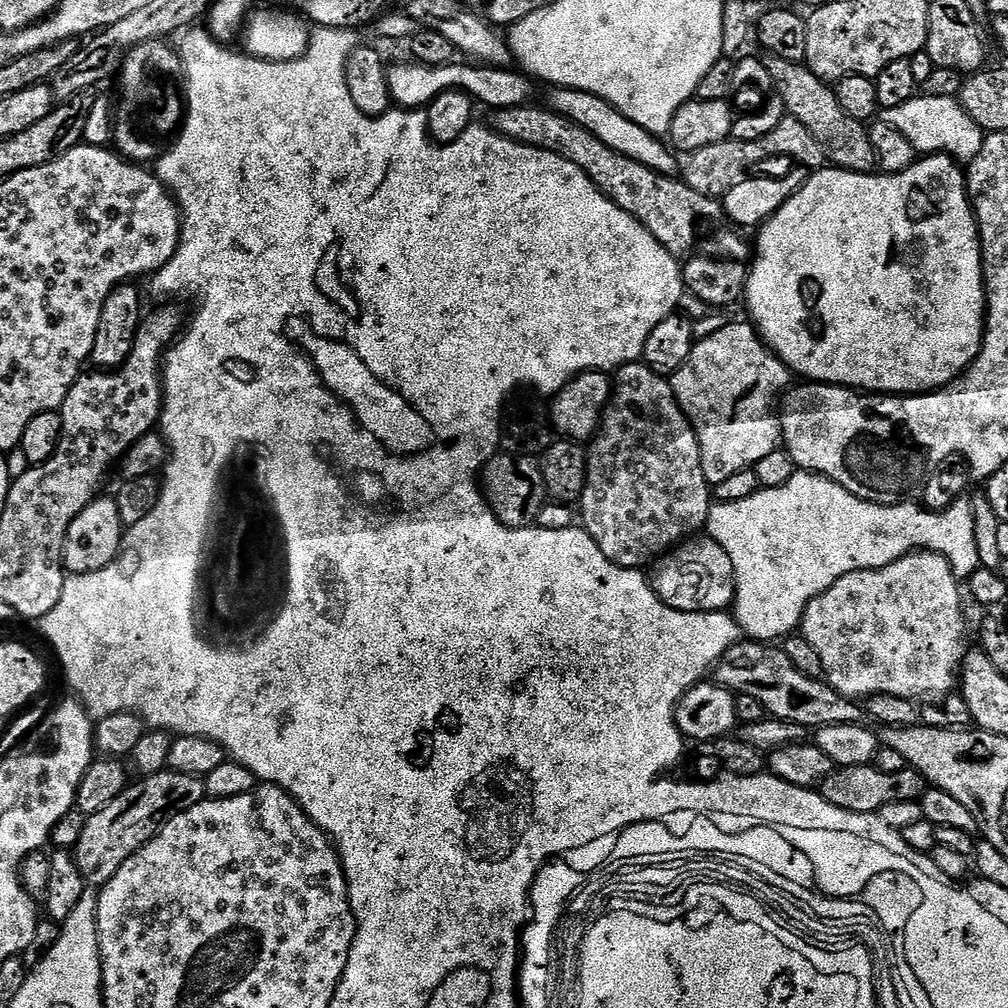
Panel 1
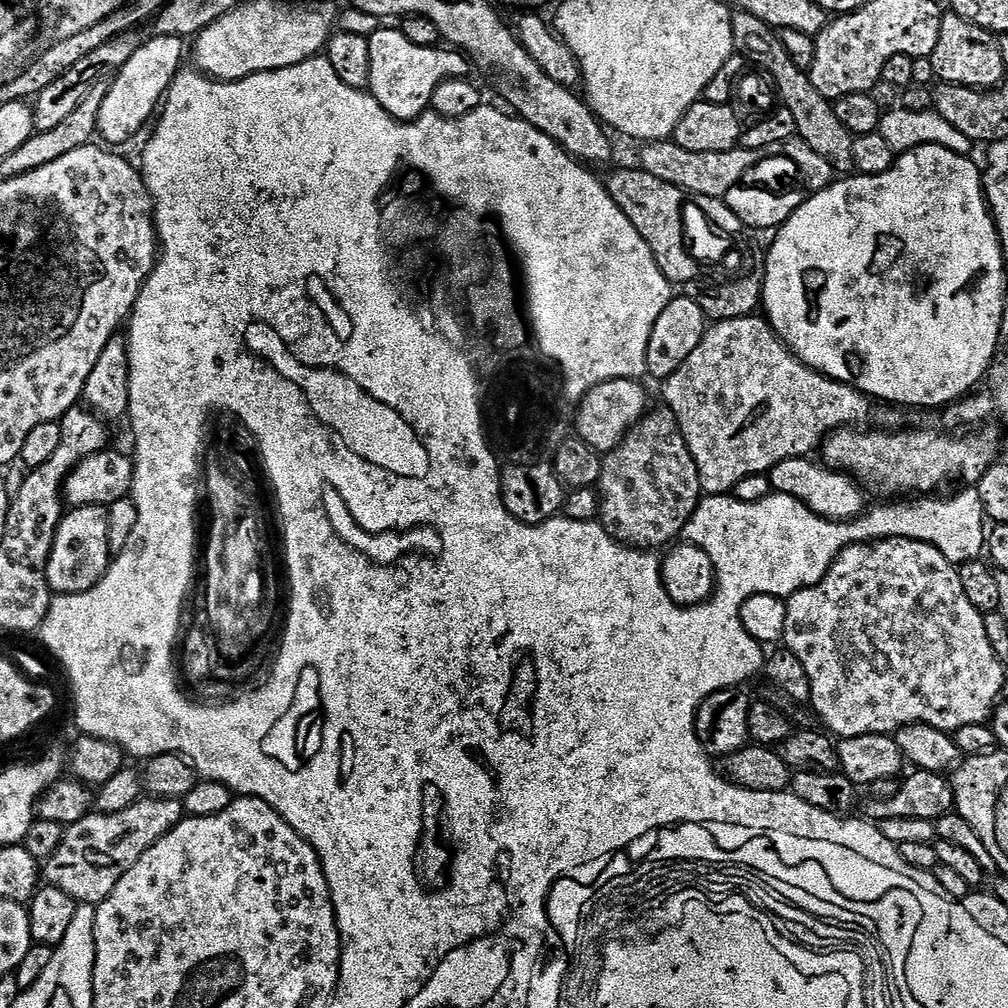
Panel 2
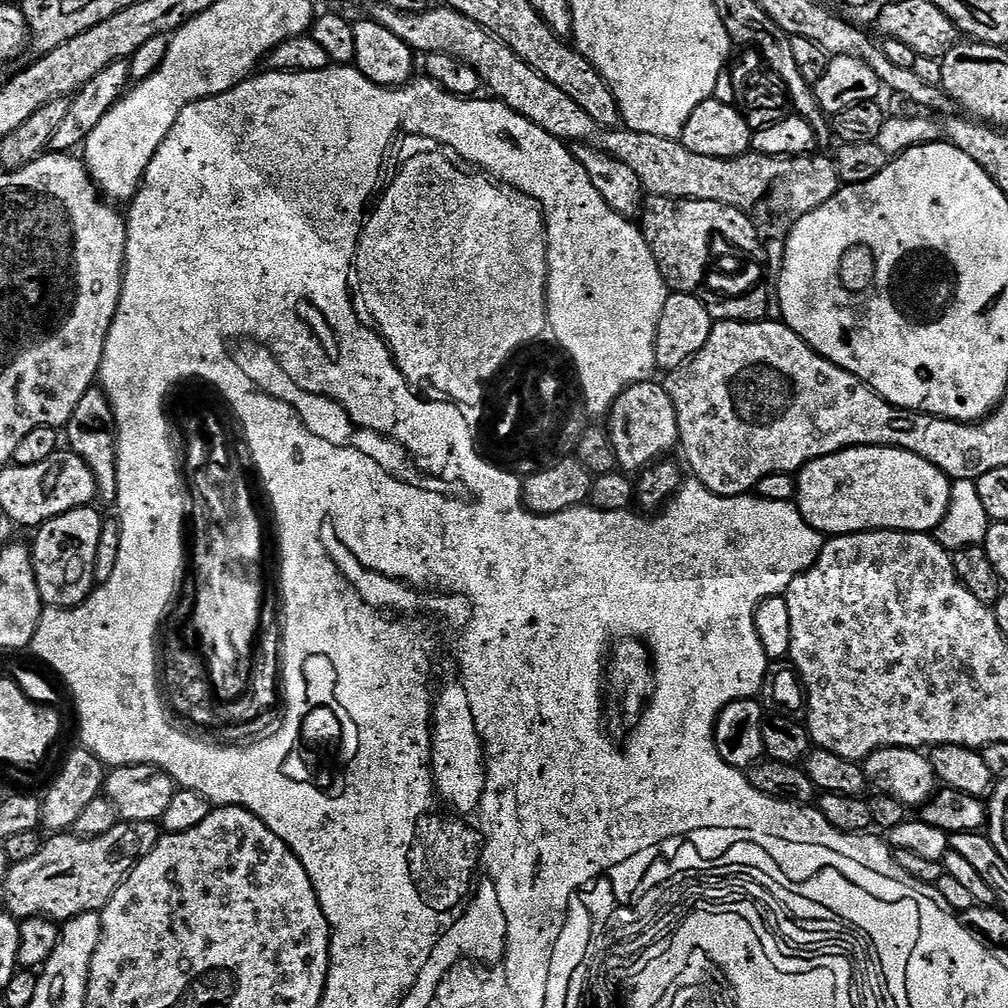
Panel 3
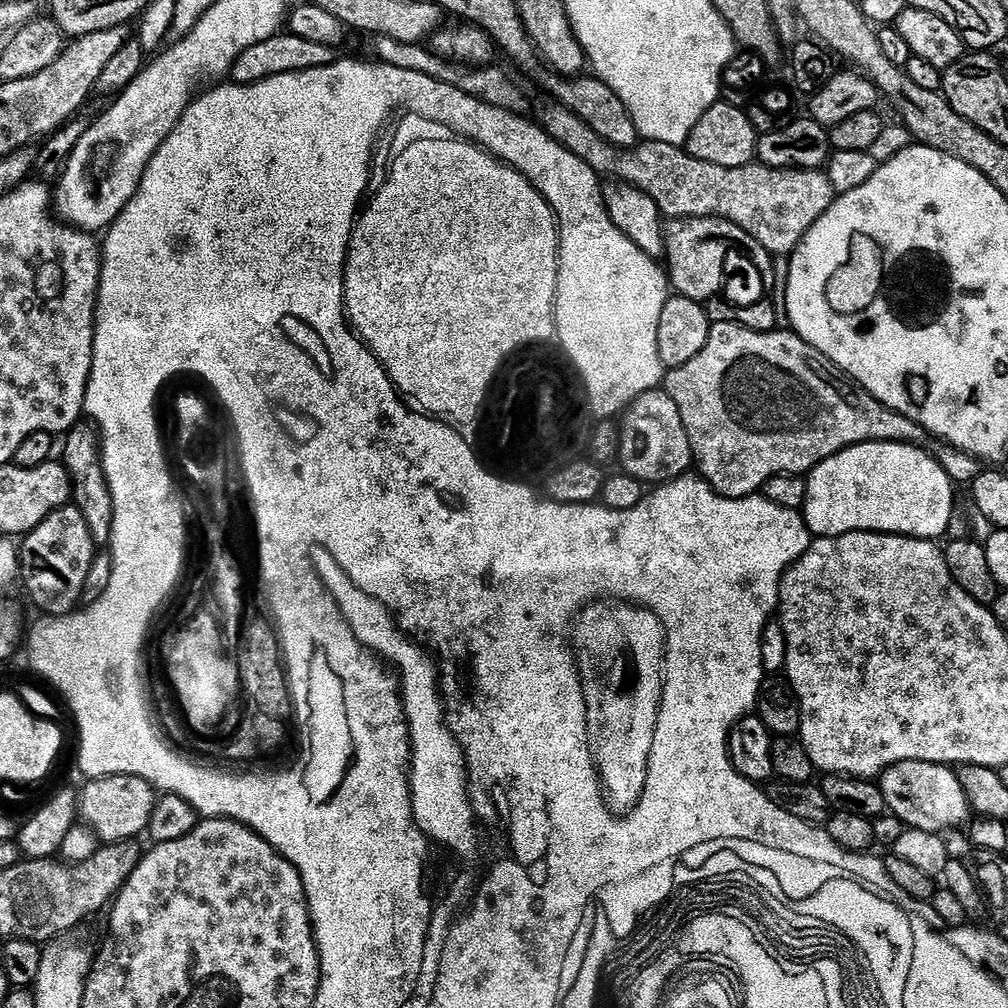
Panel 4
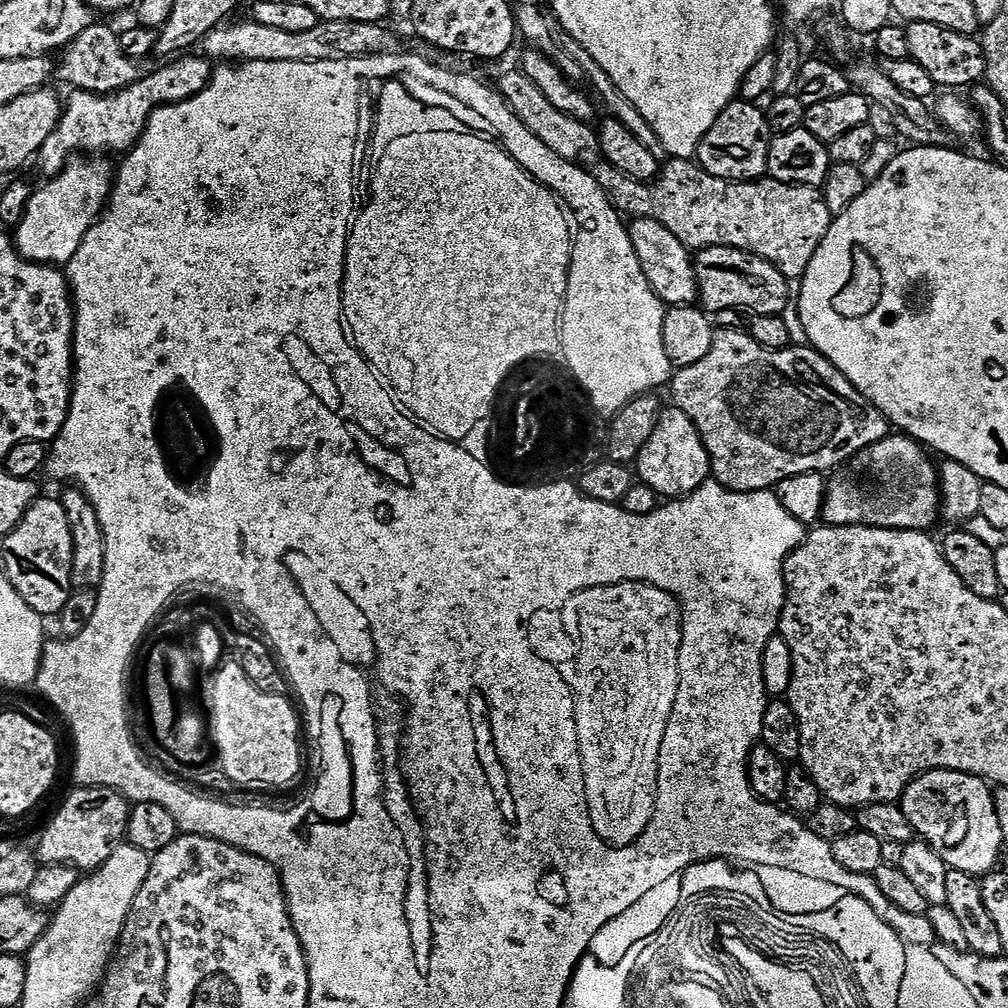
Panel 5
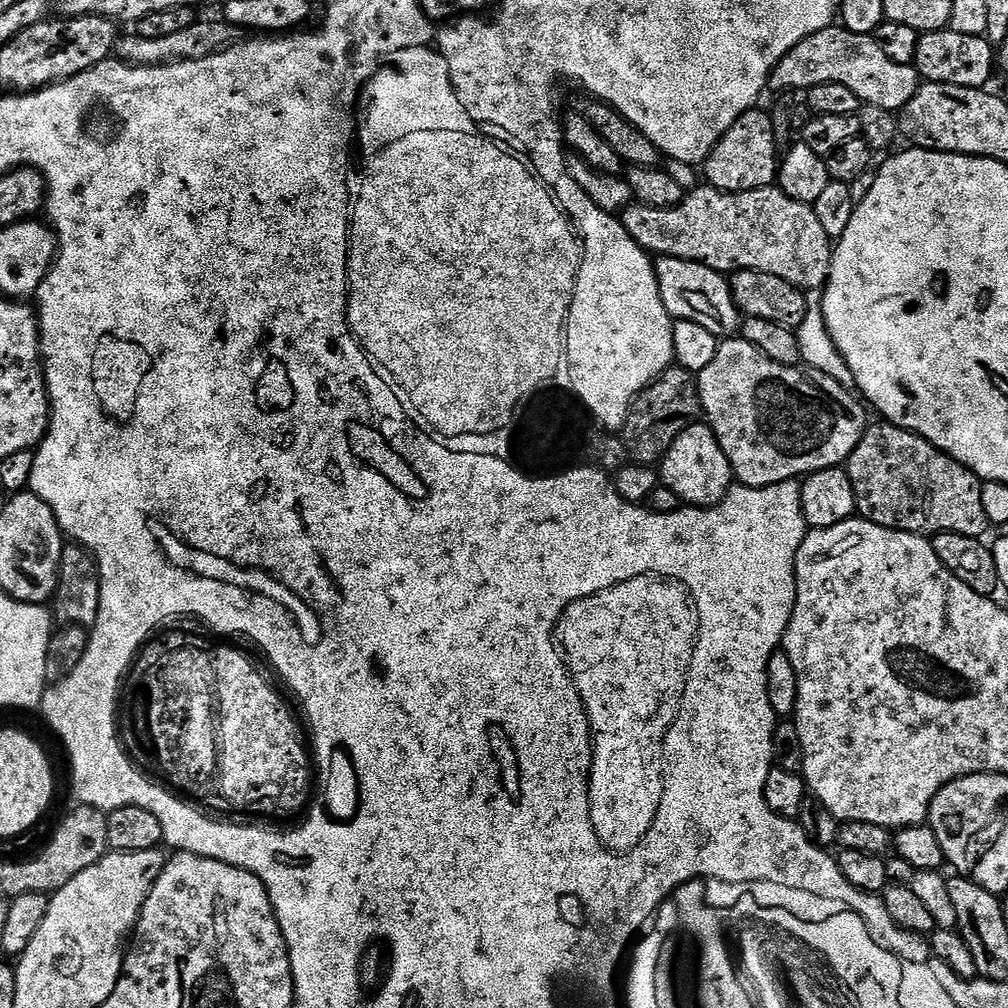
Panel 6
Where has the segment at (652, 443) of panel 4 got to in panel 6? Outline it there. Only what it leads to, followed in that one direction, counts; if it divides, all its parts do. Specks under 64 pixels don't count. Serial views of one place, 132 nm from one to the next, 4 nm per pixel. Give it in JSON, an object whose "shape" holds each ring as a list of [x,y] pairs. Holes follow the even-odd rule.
{"shape":[[[693,422],[683,428],[674,438],[664,459],[658,465],[658,480],[661,485],[674,490],[681,505],[694,508],[712,508],[722,502],[729,488],[733,487],[732,467],[718,446],[718,438],[704,422]]]}

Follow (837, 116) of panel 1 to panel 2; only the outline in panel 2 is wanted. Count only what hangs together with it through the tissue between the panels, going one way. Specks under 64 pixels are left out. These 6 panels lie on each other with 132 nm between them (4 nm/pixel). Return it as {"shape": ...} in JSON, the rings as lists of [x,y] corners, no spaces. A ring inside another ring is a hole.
{"shape":[[[736,10],[732,12],[733,46],[739,55],[752,60],[757,69],[763,70],[774,78],[779,103],[794,117],[796,136],[806,142],[821,158],[826,158],[830,166],[838,174],[848,174],[854,169],[854,137],[832,109],[833,101],[822,98],[818,90],[814,90],[814,82],[810,82],[805,69],[794,66],[790,54],[786,54],[786,46],[782,46],[779,31],[771,28],[766,22],[754,18],[754,14]]]}

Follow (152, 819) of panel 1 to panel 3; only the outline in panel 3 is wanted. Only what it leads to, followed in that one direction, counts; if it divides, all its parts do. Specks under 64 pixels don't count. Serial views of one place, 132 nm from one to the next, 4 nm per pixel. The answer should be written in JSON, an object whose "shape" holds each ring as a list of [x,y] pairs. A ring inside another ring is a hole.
{"shape":[[[117,822],[106,834],[81,838],[75,834],[56,834],[45,839],[34,858],[18,862],[8,869],[8,877],[2,886],[4,892],[3,907],[15,916],[17,921],[35,916],[47,916],[49,920],[67,922],[75,916],[87,912],[100,912],[107,906],[108,900],[116,893],[118,886],[124,883],[124,877],[132,867],[160,840],[162,828],[156,822]]]}

